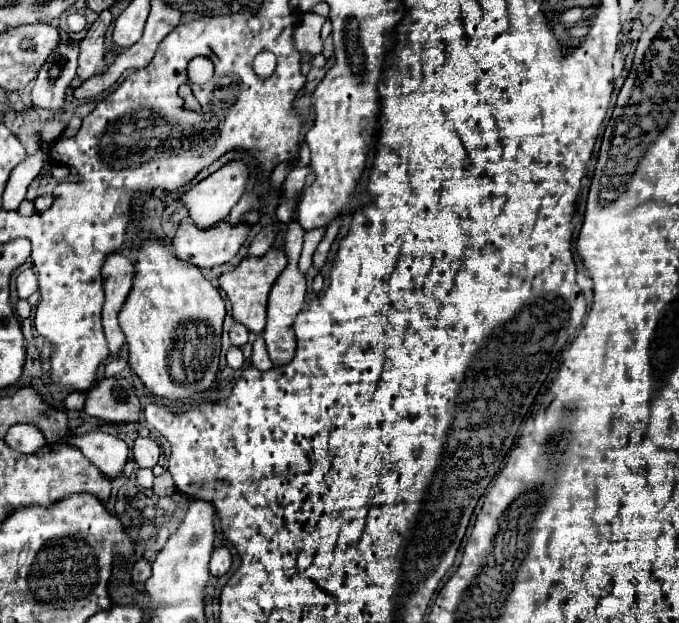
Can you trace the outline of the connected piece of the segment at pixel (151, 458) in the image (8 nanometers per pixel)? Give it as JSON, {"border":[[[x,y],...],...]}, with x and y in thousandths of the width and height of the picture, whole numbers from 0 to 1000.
{"border":[[[200,701],[194,727],[197,727],[203,750],[221,750],[224,753],[236,737],[236,714],[221,701]]]}

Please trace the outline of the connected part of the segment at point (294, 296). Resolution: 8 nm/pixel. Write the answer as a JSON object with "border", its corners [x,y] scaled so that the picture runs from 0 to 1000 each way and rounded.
{"border":[[[427,355],[424,368],[421,368],[421,380],[418,380],[418,403],[421,403],[421,413],[424,413],[424,425],[412,438],[412,445],[406,448],[406,454],[404,454],[401,467],[398,467],[398,477],[395,477],[395,518],[392,518],[392,528],[389,528],[392,557],[395,557],[395,567],[398,567],[398,576],[401,576],[404,586],[427,583],[430,573],[433,573],[433,560],[436,560],[436,541],[433,541],[433,531],[430,531],[430,518],[433,518],[436,506],[445,499],[448,477],[451,477],[451,448],[439,435],[445,384],[448,384],[448,368],[439,361],[439,355]]]}

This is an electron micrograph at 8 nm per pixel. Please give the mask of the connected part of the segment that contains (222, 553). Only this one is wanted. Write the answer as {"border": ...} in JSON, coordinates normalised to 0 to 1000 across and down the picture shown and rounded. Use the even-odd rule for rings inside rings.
{"border":[[[318,878],[315,888],[312,888],[312,897],[309,897],[309,920],[312,923],[330,923],[342,907],[342,891],[336,884],[336,878]]]}

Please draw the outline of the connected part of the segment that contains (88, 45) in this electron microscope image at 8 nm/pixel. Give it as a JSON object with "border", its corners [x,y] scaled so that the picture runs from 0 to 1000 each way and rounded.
{"border":[[[162,14],[150,18],[144,30],[133,40],[124,63],[115,69],[118,91],[115,91],[115,124],[121,130],[133,127],[135,120],[156,117],[156,79],[153,79],[153,56],[165,37]]]}

